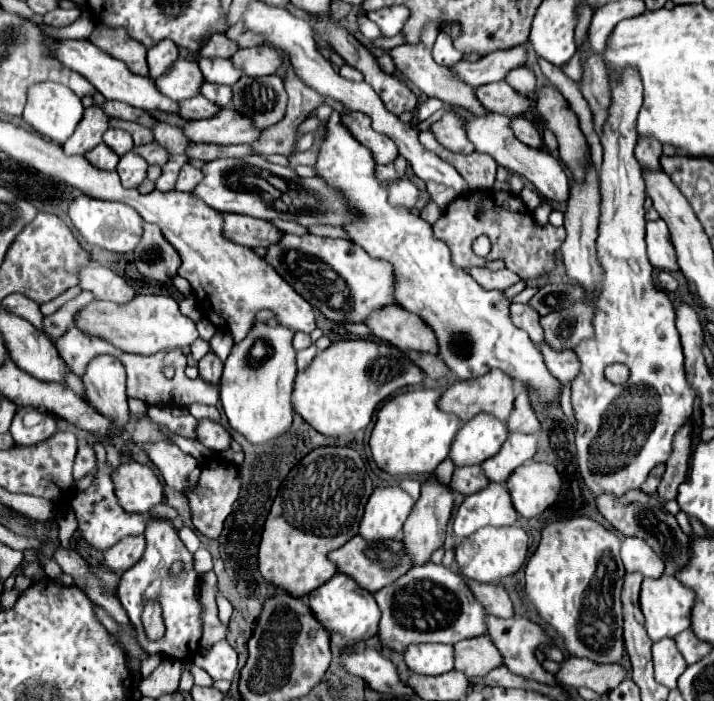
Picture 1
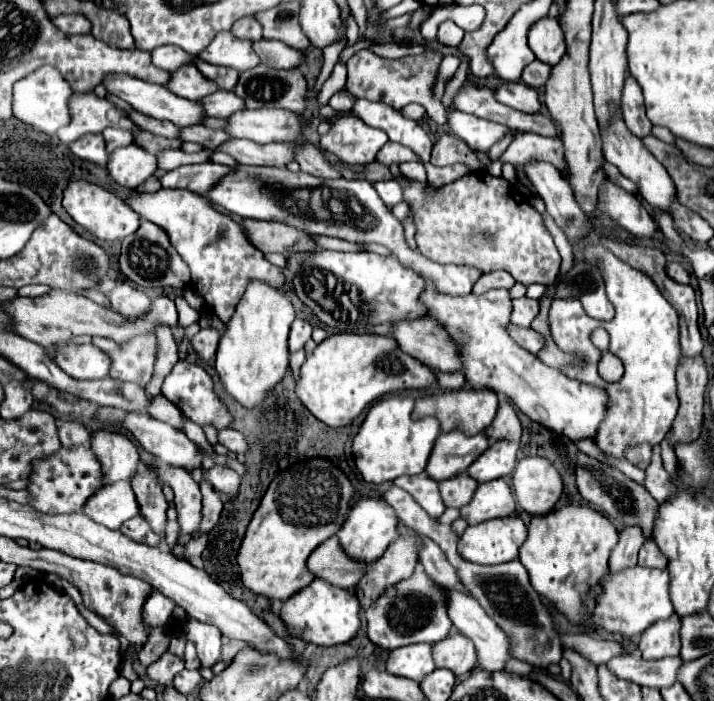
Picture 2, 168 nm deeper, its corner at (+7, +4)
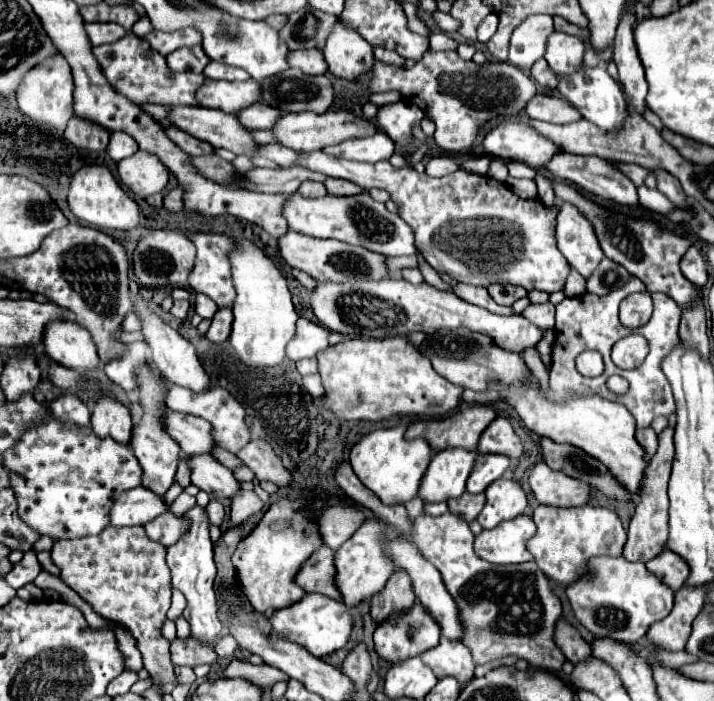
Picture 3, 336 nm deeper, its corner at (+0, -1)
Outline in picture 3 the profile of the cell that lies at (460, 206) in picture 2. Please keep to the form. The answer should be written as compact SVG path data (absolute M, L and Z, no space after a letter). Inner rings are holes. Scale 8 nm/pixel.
M301 151L297 165L327 177L347 179L361 189L385 189L399 207L401 219L413 229L415 245L427 263L451 279L491 285L513 283L527 291L561 291L569 275L569 263L557 249L553 229L557 207L547 209L539 199L521 199L505 183L465 171L455 171L441 179L419 175L415 169L397 169L389 161L359 163L327 155L325 151Z

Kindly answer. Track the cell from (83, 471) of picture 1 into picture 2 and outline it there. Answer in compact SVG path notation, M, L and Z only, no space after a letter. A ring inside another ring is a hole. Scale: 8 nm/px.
M58 418L58 436L66 446L78 446L90 442L90 432L80 420Z

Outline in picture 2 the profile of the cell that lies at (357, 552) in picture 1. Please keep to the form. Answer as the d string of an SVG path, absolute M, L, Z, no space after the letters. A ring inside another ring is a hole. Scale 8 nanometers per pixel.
M332 536L310 554L306 568L314 572L316 578L326 580L338 588L354 588L356 582L366 574L366 566L354 562L344 554L338 544L338 536Z

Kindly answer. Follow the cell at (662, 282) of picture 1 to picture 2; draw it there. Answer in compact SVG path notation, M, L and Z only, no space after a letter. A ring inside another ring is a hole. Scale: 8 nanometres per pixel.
M670 262L666 266L666 270L668 270L668 276L674 278L674 280L678 280L680 284L690 284L690 274L686 272L686 268L680 262Z

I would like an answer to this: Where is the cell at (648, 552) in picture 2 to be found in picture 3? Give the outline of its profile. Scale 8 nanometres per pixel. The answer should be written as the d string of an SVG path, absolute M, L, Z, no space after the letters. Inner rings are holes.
M669 549L661 551L655 559L647 561L645 565L651 573L657 573L657 577L661 577L661 581L665 581L665 585L669 585L673 591L677 591L689 575L689 567L685 565L685 561L681 561L681 557L677 557Z

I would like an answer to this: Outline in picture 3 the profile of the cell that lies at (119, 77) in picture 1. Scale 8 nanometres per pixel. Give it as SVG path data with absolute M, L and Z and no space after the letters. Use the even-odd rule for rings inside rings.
M173 105L167 111L167 119L195 139L207 141L213 147L229 149L235 155L253 157L257 147L249 129L245 129L233 113L225 113L221 109Z

